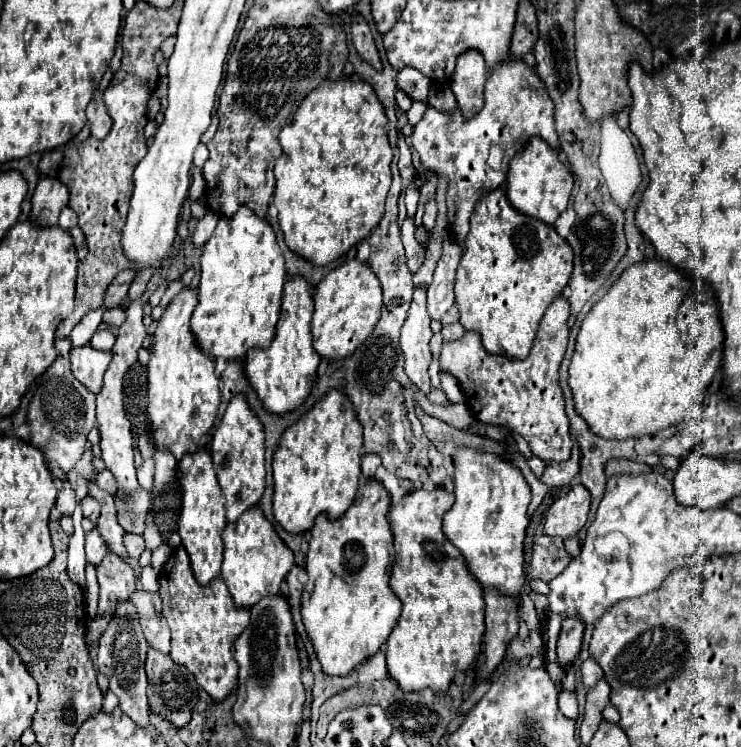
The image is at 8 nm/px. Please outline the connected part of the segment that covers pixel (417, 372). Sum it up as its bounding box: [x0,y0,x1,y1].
[401,288,433,394]

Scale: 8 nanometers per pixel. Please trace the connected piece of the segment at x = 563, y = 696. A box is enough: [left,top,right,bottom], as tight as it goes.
[559,690,577,718]

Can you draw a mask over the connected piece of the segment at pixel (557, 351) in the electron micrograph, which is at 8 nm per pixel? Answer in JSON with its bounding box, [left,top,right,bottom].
[441,296,573,462]

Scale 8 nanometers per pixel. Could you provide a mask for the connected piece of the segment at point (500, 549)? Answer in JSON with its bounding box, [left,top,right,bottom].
[443,448,531,598]

